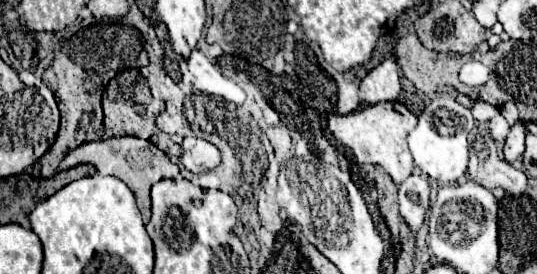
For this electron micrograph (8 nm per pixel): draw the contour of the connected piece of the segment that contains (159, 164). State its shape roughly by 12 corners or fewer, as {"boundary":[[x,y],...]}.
{"boundary":[[150,141],[82,143],[58,171],[82,163],[124,181],[150,221],[150,187],[178,167]]}

